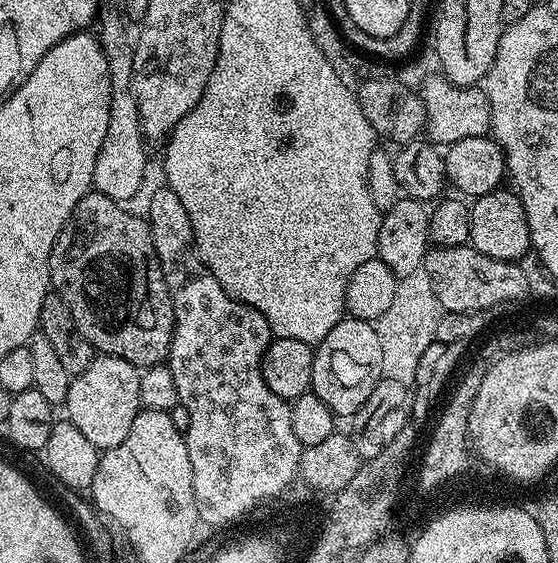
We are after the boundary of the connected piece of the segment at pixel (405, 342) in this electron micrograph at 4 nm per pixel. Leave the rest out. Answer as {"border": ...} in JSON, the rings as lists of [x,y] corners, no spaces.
{"border":[[[424,271],[412,273],[398,280],[397,294],[395,299],[391,299],[391,307],[387,307],[387,311],[383,311],[383,315],[379,315],[375,322],[379,347],[383,350],[381,371],[384,380],[398,381],[404,385],[413,382],[419,359],[423,359],[423,351],[427,351],[427,347],[433,341],[442,316],[442,305],[437,301],[431,279]]]}

